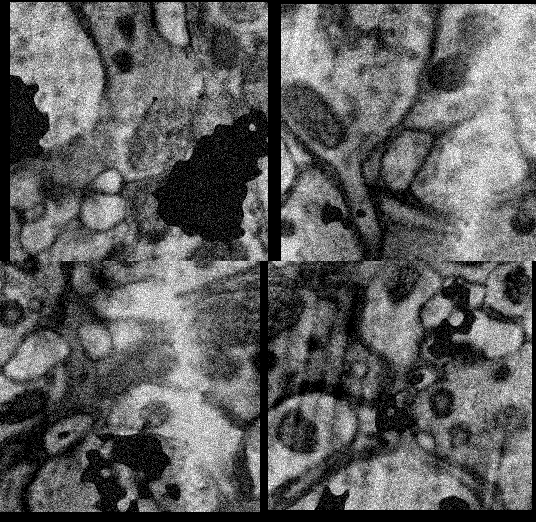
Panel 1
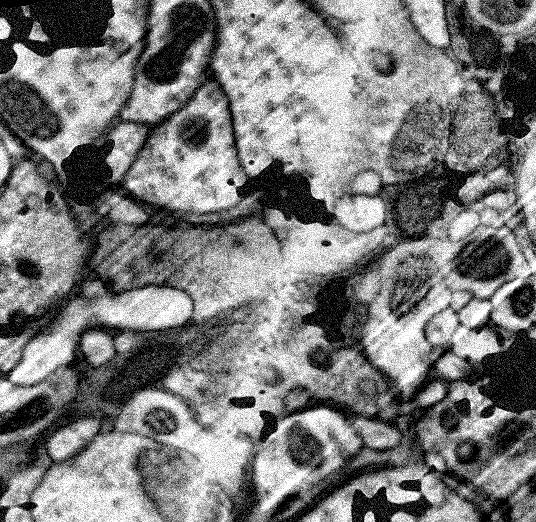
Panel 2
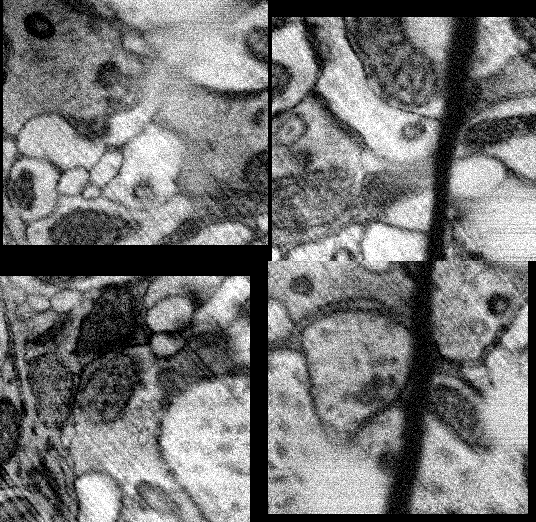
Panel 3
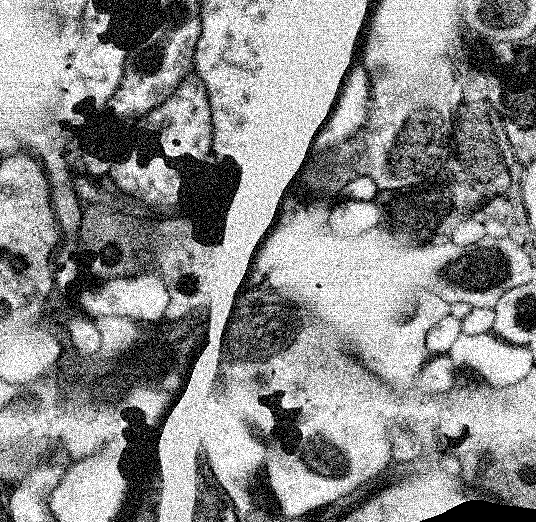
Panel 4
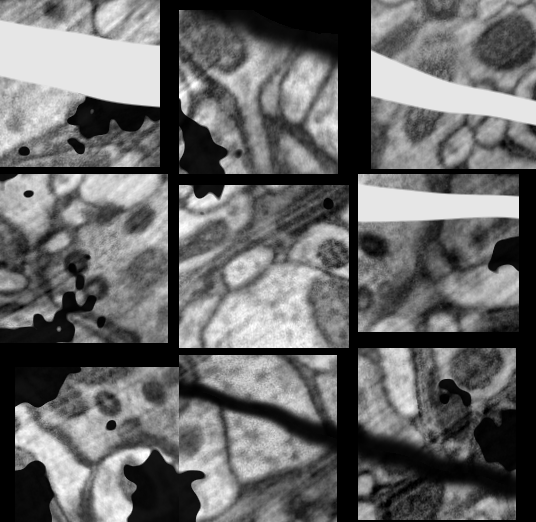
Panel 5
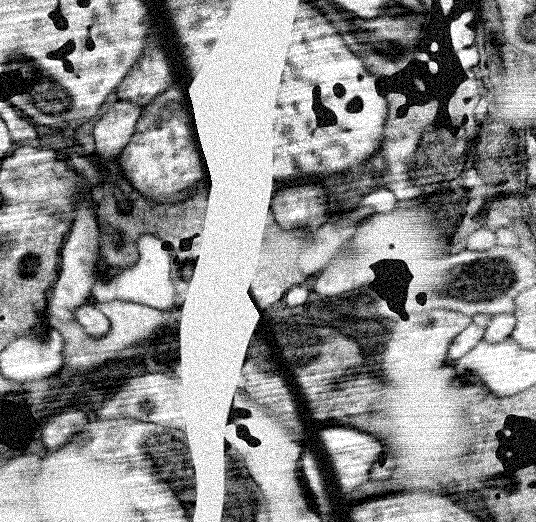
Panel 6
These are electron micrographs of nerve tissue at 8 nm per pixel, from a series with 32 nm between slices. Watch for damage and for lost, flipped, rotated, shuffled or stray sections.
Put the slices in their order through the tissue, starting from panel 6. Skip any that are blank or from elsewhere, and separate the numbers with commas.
6, 3, 4, 1, 5, 2

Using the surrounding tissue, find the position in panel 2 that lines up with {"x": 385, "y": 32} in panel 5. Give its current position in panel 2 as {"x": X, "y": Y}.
{"x": 357, "y": 257}

